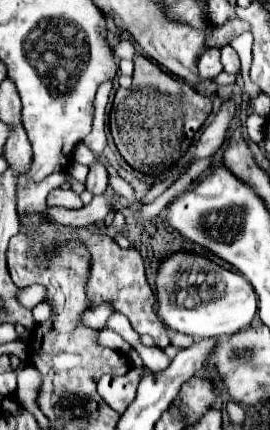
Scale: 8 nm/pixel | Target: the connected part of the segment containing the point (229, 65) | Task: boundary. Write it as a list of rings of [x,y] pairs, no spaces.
[[[230,45],[222,47],[221,63],[223,65],[223,71],[225,72],[234,72],[234,74],[240,72],[240,58],[238,58],[236,50],[234,50]]]

